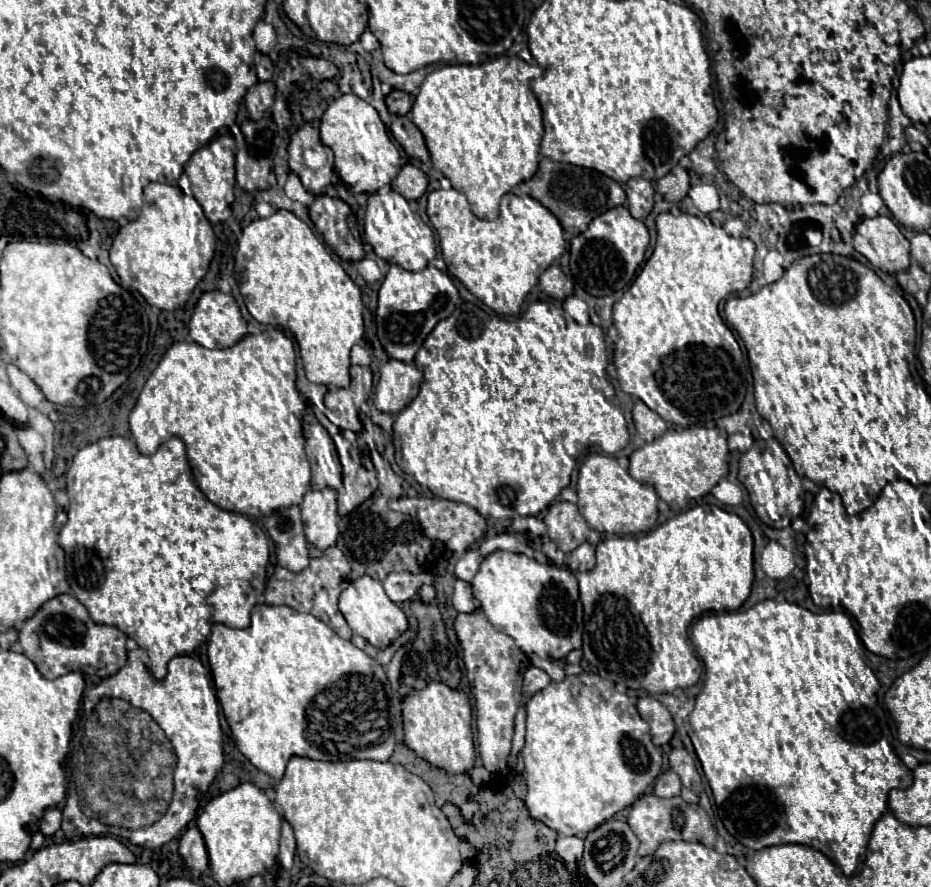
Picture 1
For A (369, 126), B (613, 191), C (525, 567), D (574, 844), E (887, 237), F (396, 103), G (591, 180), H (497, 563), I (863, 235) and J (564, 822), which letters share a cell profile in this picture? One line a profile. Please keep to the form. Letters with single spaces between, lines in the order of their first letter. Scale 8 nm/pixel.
A
B G
C H
D
E I
F
J

